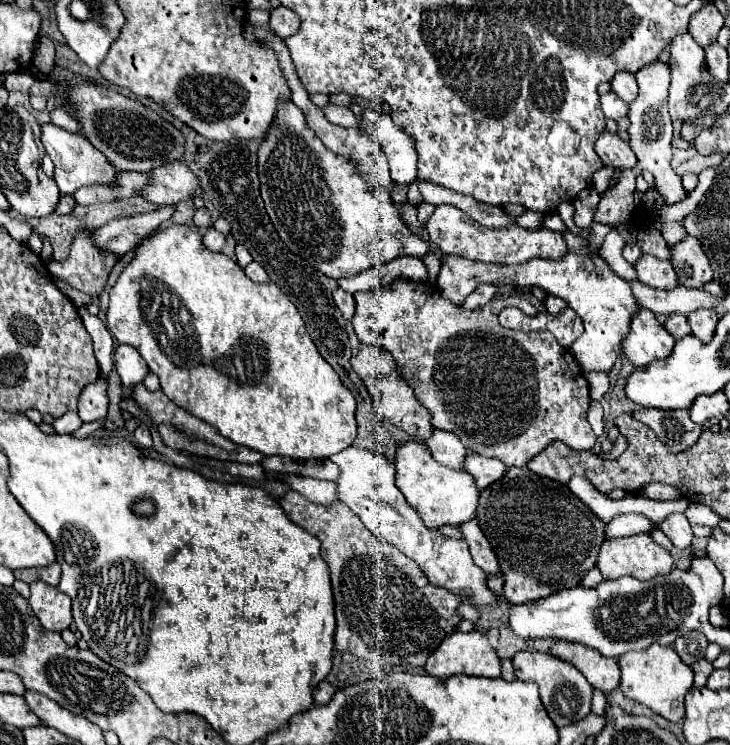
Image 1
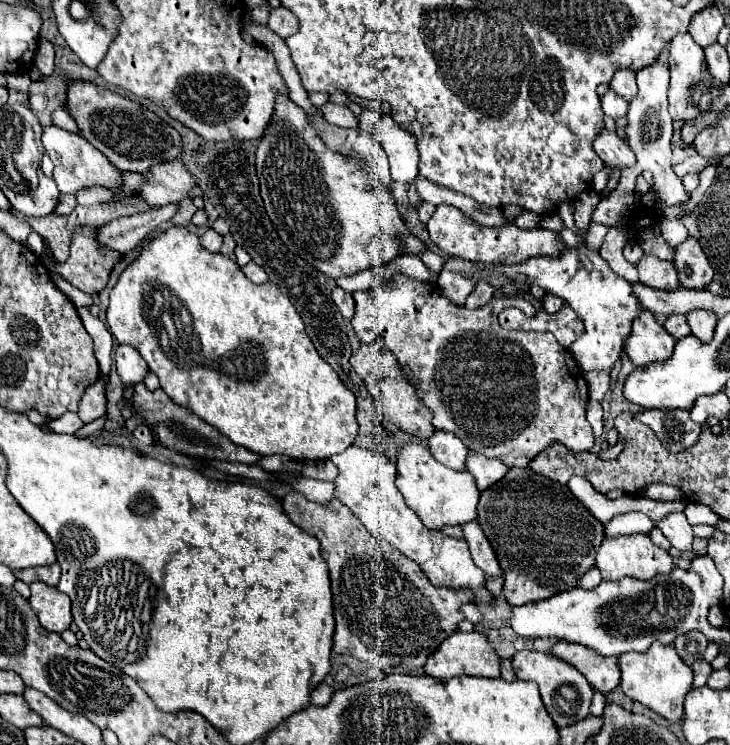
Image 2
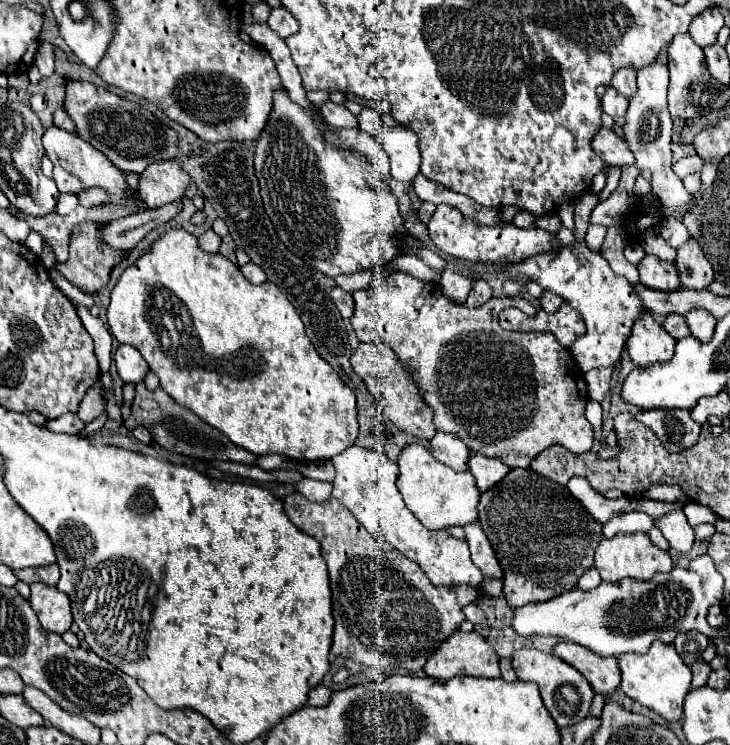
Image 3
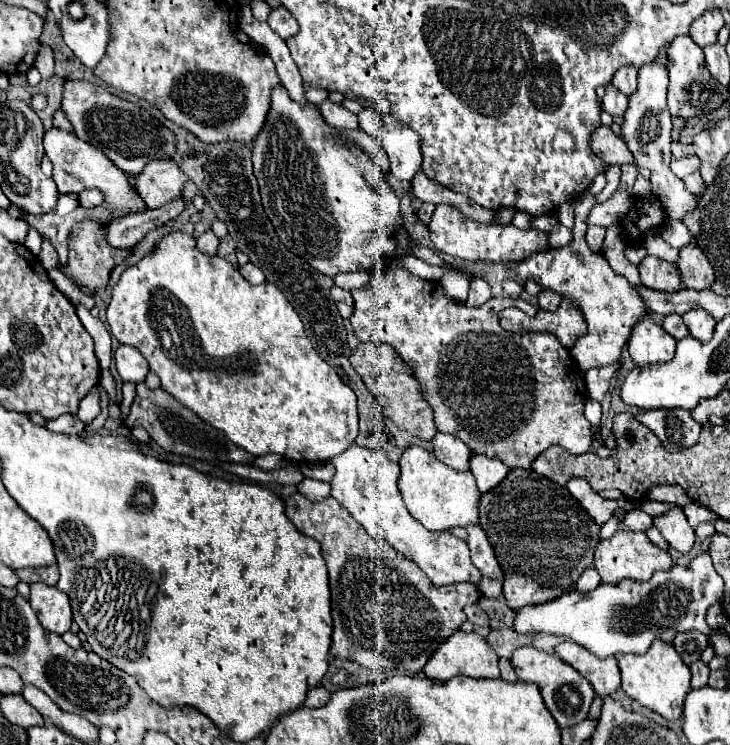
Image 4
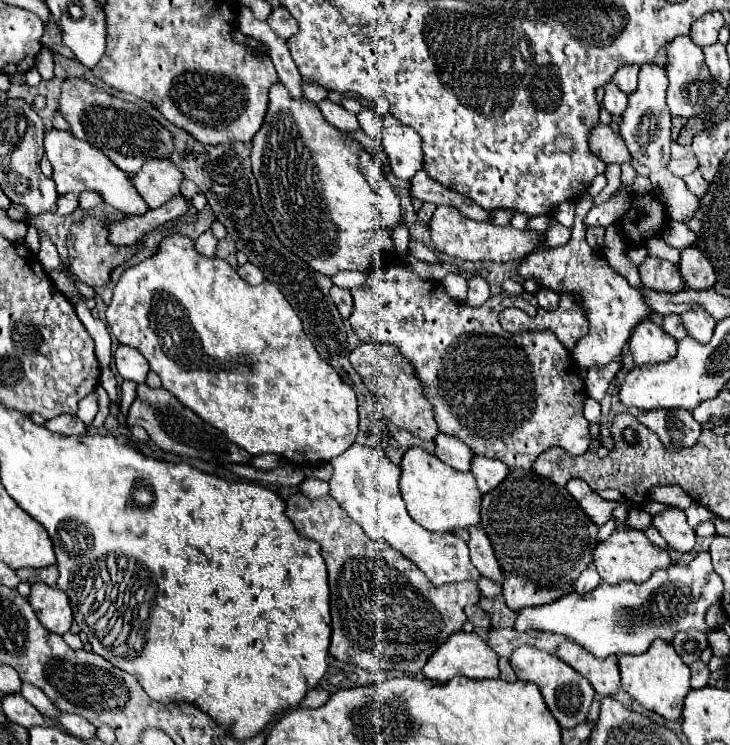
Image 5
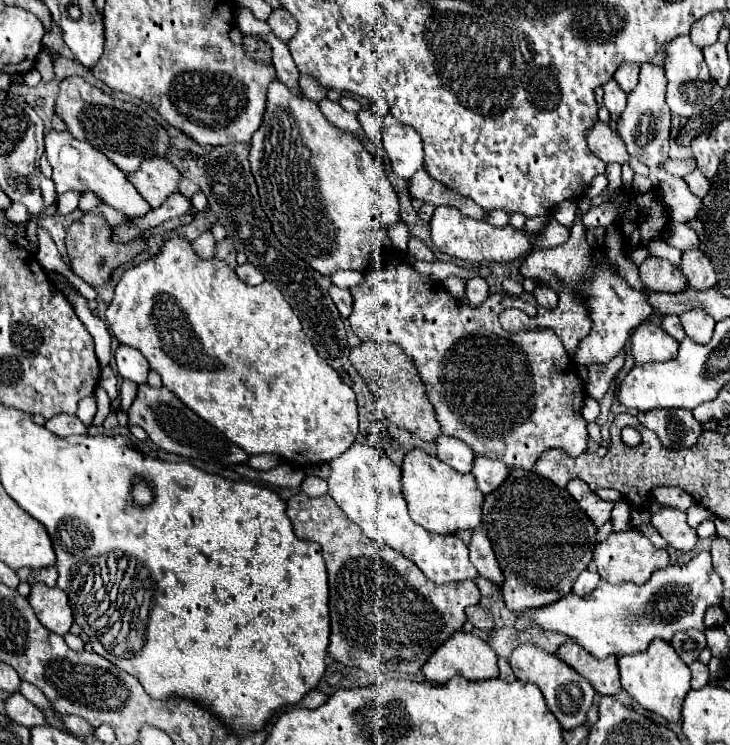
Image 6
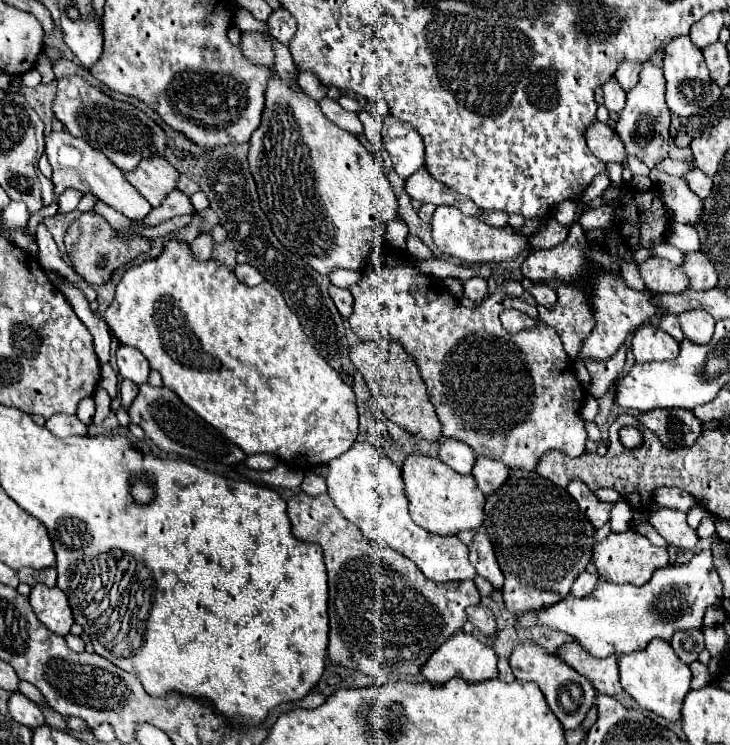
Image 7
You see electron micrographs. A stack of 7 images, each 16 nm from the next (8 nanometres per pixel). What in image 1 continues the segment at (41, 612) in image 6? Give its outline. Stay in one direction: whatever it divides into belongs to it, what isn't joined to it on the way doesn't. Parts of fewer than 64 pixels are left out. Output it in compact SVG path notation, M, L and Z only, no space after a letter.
M40 580L30 584L30 608L40 624L52 632L62 632L72 622L70 596Z

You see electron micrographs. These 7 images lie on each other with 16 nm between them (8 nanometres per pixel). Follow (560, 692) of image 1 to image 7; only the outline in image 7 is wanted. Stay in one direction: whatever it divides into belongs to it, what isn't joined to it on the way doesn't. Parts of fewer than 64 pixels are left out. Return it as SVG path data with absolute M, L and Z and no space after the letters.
M524 642L514 648L514 652L510 656L510 666L518 680L530 680L540 686L540 690L546 698L546 704L550 706L554 716L560 720L562 728L578 728L584 722L586 712L594 704L594 696L596 696L596 690L588 678L578 674L574 668L570 668L566 662L562 662L556 654L546 654L540 646L536 646L532 642Z

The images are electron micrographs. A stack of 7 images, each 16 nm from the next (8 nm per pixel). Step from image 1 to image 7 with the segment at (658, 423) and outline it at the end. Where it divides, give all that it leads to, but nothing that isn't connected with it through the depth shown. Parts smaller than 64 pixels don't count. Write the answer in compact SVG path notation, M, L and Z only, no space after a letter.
M684 408L640 412L638 420L648 430L656 432L662 444L670 450L692 446L702 432L702 424L696 420L692 410L684 410Z

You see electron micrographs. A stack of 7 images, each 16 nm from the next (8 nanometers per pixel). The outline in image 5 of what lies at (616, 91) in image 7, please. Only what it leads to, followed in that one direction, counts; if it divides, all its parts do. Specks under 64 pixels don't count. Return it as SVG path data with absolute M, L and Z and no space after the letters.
M608 82L604 86L606 94L604 94L604 102L602 106L612 114L612 116L622 116L624 110L626 110L626 104L628 104L628 98L624 92L620 92L612 82Z

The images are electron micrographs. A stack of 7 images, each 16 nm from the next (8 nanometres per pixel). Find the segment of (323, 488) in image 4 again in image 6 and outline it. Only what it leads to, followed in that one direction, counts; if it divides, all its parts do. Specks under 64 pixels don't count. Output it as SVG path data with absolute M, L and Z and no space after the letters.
M314 475L306 476L304 482L300 484L300 488L302 488L302 492L304 492L306 496L310 496L310 498L318 498L318 496L328 494L328 484L326 484L326 480L320 480L320 478L316 478Z

